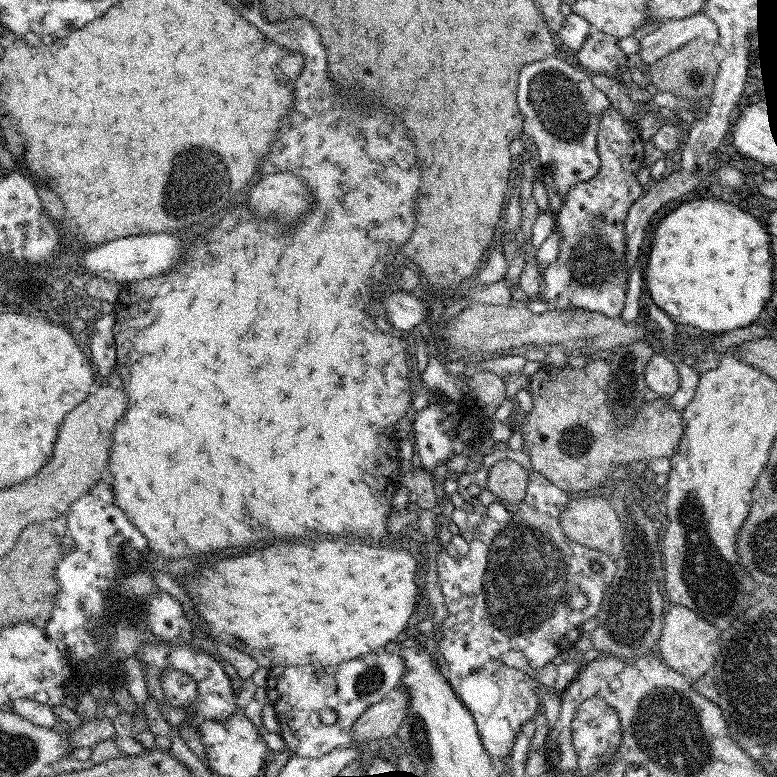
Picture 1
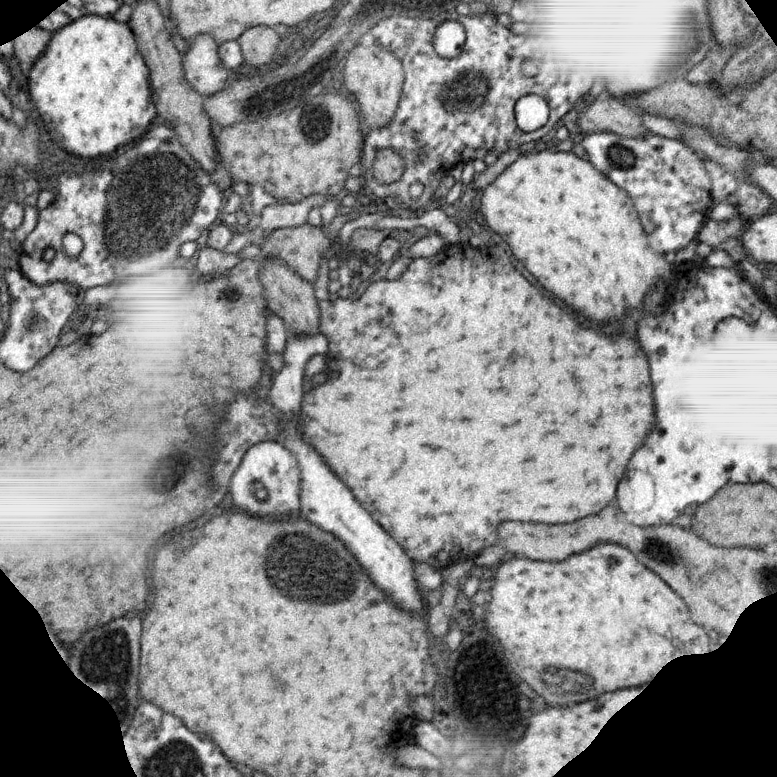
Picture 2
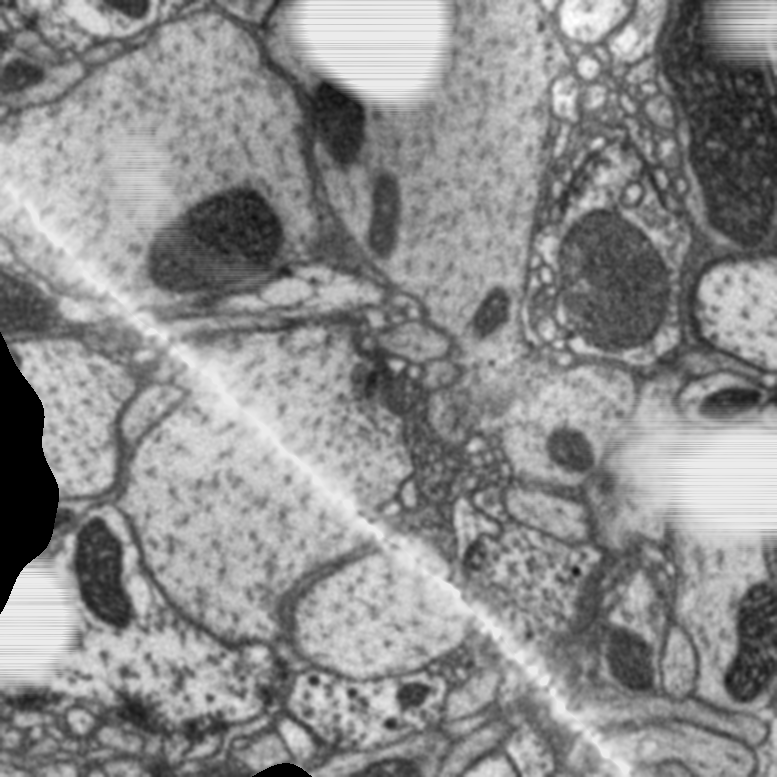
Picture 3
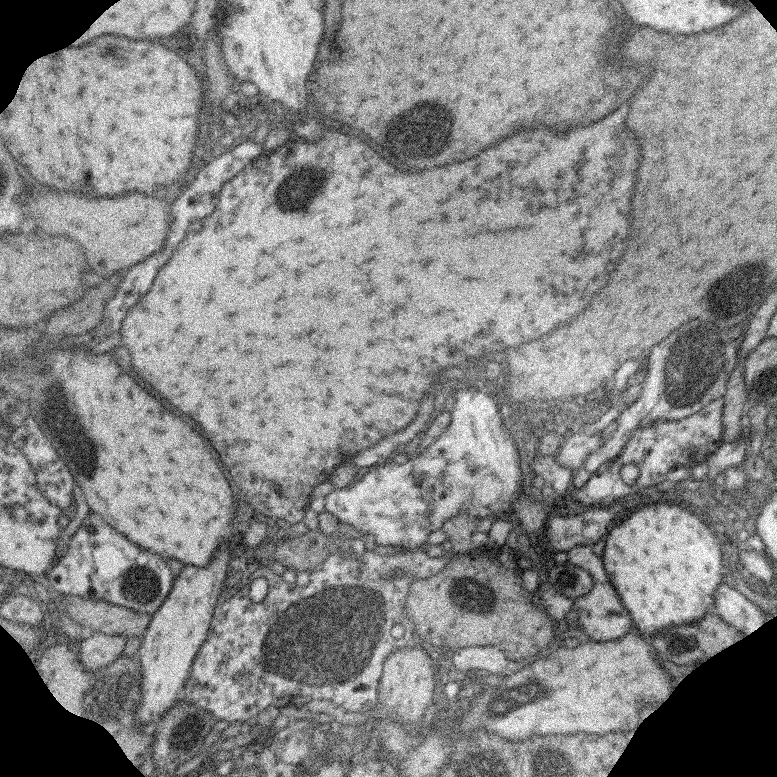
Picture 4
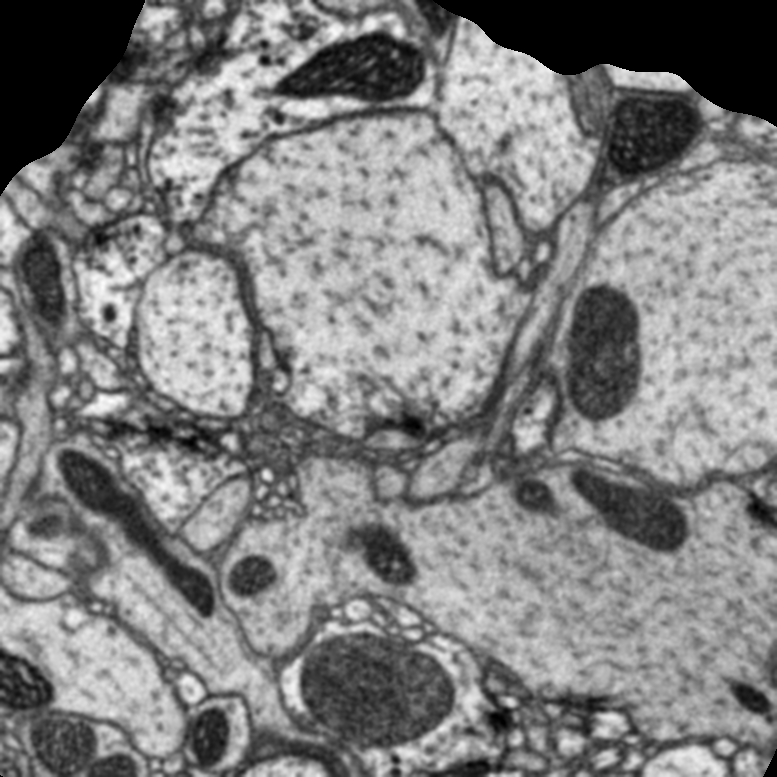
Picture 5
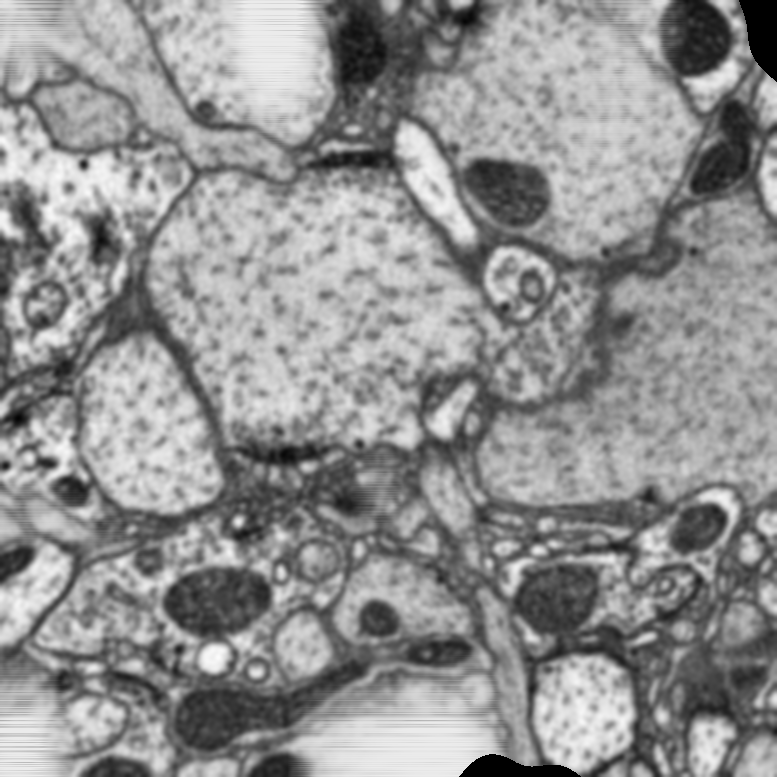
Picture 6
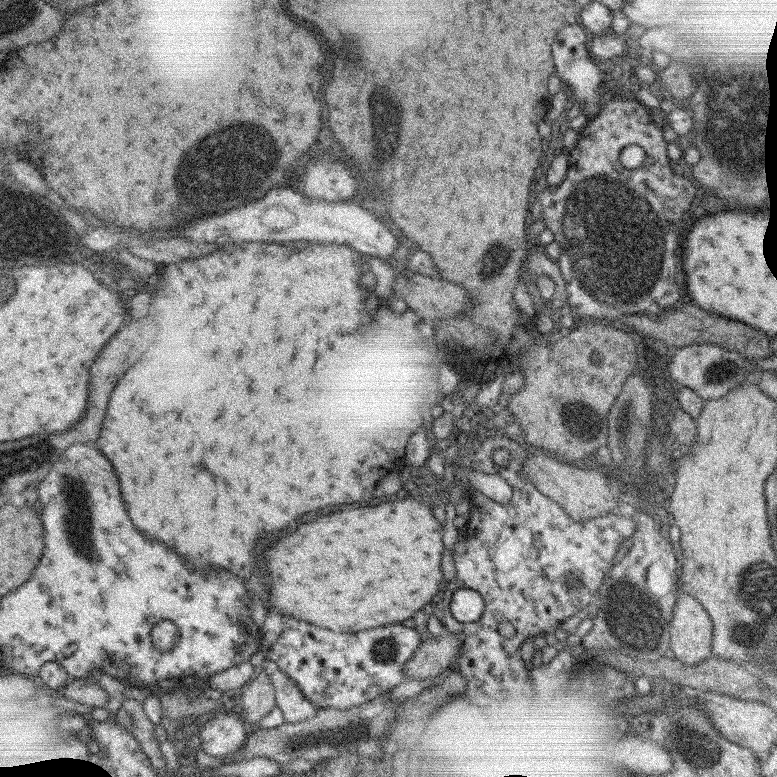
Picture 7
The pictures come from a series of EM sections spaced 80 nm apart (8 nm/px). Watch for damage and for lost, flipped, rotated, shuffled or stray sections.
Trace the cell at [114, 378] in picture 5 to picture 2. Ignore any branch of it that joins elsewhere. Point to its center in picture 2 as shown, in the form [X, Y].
[605, 111]

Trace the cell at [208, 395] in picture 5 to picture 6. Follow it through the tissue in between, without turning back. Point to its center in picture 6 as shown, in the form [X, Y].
[142, 430]

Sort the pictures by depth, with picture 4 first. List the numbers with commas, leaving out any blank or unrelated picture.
4, 1, 6, 2, 7, 3, 5

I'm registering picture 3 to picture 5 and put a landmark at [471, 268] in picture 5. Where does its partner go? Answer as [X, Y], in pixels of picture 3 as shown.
[208, 415]

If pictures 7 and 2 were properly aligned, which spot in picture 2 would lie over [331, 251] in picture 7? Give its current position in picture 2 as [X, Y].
[321, 430]

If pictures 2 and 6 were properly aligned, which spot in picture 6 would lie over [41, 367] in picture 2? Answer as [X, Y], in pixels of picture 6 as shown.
[709, 481]

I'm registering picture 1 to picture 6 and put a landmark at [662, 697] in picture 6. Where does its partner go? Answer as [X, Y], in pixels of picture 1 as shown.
[724, 176]

